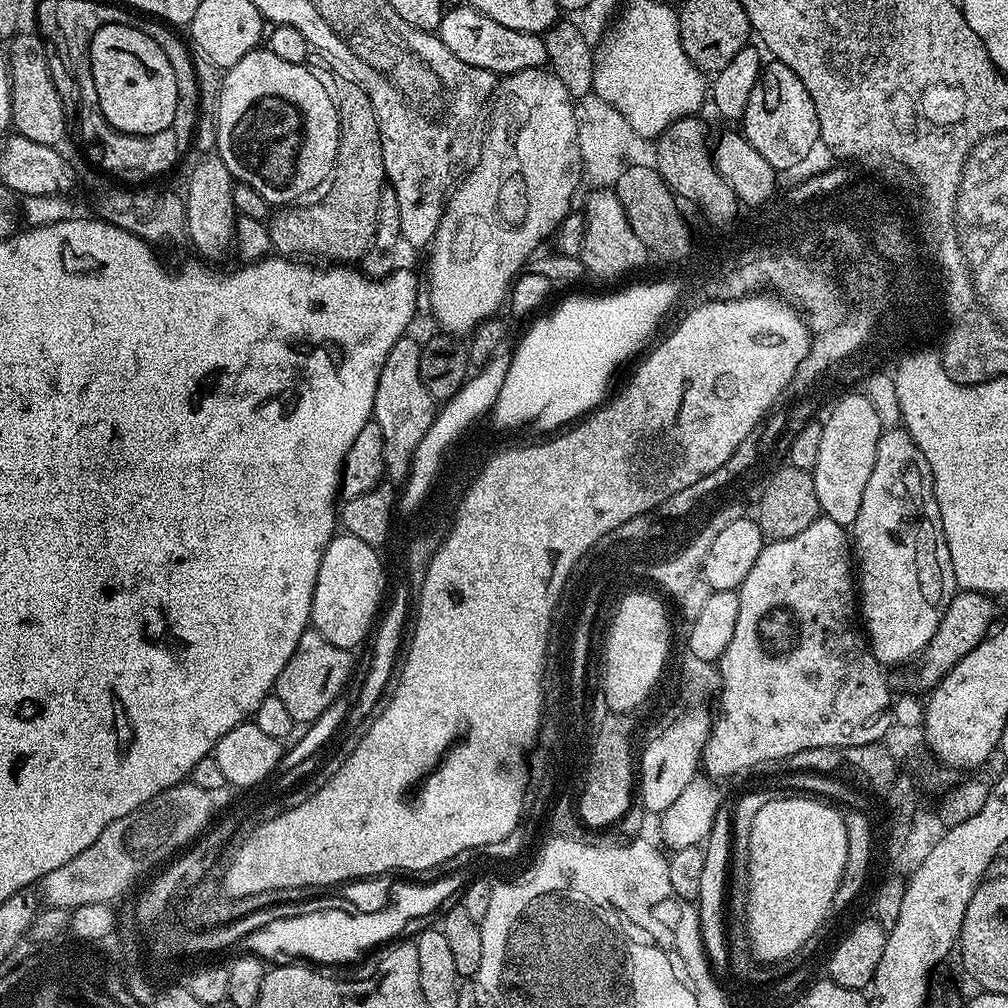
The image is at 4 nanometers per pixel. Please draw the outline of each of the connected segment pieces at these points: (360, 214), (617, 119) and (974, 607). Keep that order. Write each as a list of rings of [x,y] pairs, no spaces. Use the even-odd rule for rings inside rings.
[[[336,70],[332,77],[327,77],[326,83],[335,99],[340,119],[336,165],[326,181],[328,193],[317,204],[304,202],[277,211],[280,213],[270,220],[268,233],[273,249],[281,256],[348,266],[359,261],[374,242],[374,230],[378,226],[378,202],[386,187],[382,142],[378,118],[374,118],[374,106],[370,106],[366,90],[362,90],[362,86],[358,86],[351,76],[340,70]]]
[[[596,93],[586,94],[575,101],[575,121],[578,127],[579,152],[582,154],[583,172],[580,187],[577,189],[573,205],[582,206],[587,193],[600,188],[615,187],[619,177],[633,166],[646,166],[655,163],[655,145],[640,136],[614,106],[610,106]]]
[[[957,591],[952,598],[952,605],[946,610],[946,614],[934,634],[934,638],[930,638],[930,642],[918,657],[918,665],[920,664],[920,673],[916,676],[918,687],[925,688],[925,690],[935,688],[937,682],[959,660],[966,658],[966,654],[970,654],[970,650],[974,650],[985,640],[993,627],[992,619],[996,616],[996,608],[992,604],[995,604],[993,597],[986,596],[982,592]]]

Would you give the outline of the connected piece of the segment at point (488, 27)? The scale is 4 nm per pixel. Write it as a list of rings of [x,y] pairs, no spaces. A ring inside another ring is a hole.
[[[471,6],[449,7],[440,23],[438,35],[454,55],[462,58],[462,62],[478,66],[482,70],[490,70],[500,78],[518,70],[542,68],[548,64],[543,35],[510,30],[510,26],[502,26],[499,22],[494,22],[494,18],[486,18],[486,14]]]

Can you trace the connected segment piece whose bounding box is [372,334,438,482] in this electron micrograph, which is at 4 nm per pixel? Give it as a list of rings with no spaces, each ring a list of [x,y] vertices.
[[[405,334],[398,342],[394,342],[394,350],[386,354],[386,364],[382,366],[382,374],[378,378],[378,390],[374,394],[374,406],[372,415],[374,422],[382,426],[382,438],[386,438],[386,466],[384,471],[387,479],[392,482],[404,482],[408,479],[409,468],[415,456],[415,448],[422,440],[423,435],[430,429],[438,411],[437,401],[432,399],[430,390],[422,382],[420,373],[420,350],[422,344],[415,340],[412,334]]]

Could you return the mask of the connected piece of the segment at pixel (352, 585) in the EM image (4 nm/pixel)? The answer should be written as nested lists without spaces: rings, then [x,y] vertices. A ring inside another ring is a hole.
[[[347,534],[333,536],[326,546],[322,566],[318,566],[310,621],[311,627],[320,632],[326,642],[356,650],[364,639],[369,639],[382,608],[380,599],[384,596],[384,564],[380,561],[380,554],[377,549],[362,542],[362,538]]]

